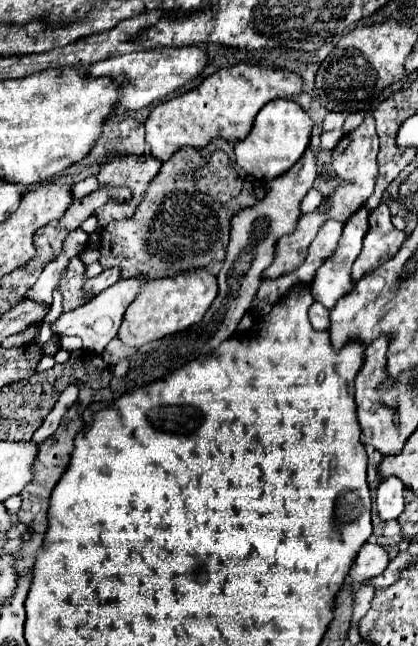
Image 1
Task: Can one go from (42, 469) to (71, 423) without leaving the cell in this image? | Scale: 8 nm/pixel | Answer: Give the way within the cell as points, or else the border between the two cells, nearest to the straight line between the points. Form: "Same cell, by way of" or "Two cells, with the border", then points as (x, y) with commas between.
Same cell, by way of (48, 471), (48, 457), (54, 449)

